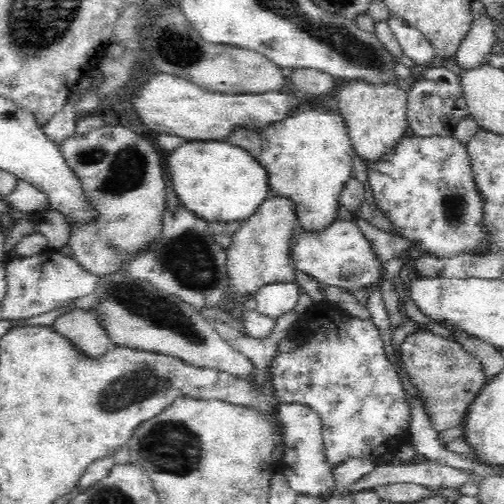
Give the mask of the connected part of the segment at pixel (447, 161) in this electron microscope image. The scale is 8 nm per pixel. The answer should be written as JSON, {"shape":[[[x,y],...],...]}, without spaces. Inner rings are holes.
{"shape":[[[452,134],[446,136],[402,136],[398,145],[382,159],[366,163],[368,187],[376,206],[392,223],[394,234],[408,239],[420,255],[440,259],[454,258],[462,253],[485,255],[491,249],[491,232],[485,224],[485,202],[472,172],[468,146]]]}

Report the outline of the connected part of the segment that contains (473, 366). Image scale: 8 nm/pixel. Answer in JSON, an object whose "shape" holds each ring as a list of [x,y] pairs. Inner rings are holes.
{"shape":[[[426,329],[408,335],[400,345],[402,360],[414,386],[425,400],[425,411],[438,431],[461,426],[469,406],[486,382],[481,363],[468,353],[462,342],[446,338]]]}

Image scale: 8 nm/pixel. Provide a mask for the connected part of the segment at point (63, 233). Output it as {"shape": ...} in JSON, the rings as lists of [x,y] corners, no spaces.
{"shape":[[[50,206],[37,216],[36,230],[46,237],[49,248],[58,250],[69,243],[71,228],[64,215]]]}

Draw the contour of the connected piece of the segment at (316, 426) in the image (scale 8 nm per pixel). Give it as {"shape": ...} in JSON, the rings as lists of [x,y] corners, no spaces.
{"shape":[[[304,404],[279,406],[279,422],[283,430],[283,457],[279,464],[290,487],[299,494],[324,499],[334,487],[332,465],[326,461],[321,418],[318,412]]]}

